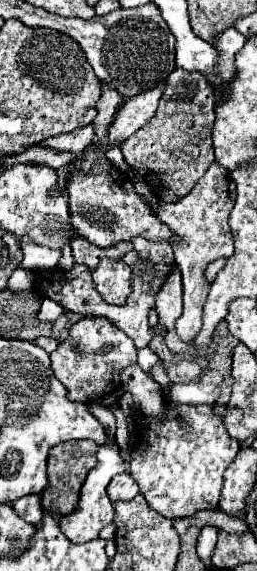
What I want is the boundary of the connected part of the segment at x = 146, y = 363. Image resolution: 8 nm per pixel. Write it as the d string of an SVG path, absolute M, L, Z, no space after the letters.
M145 347L145 349L141 349L139 351L139 365L141 365L141 369L145 371L145 375L147 377L151 377L153 379L153 375L151 375L151 369L153 369L153 365L159 361L159 357L149 349L149 347Z

